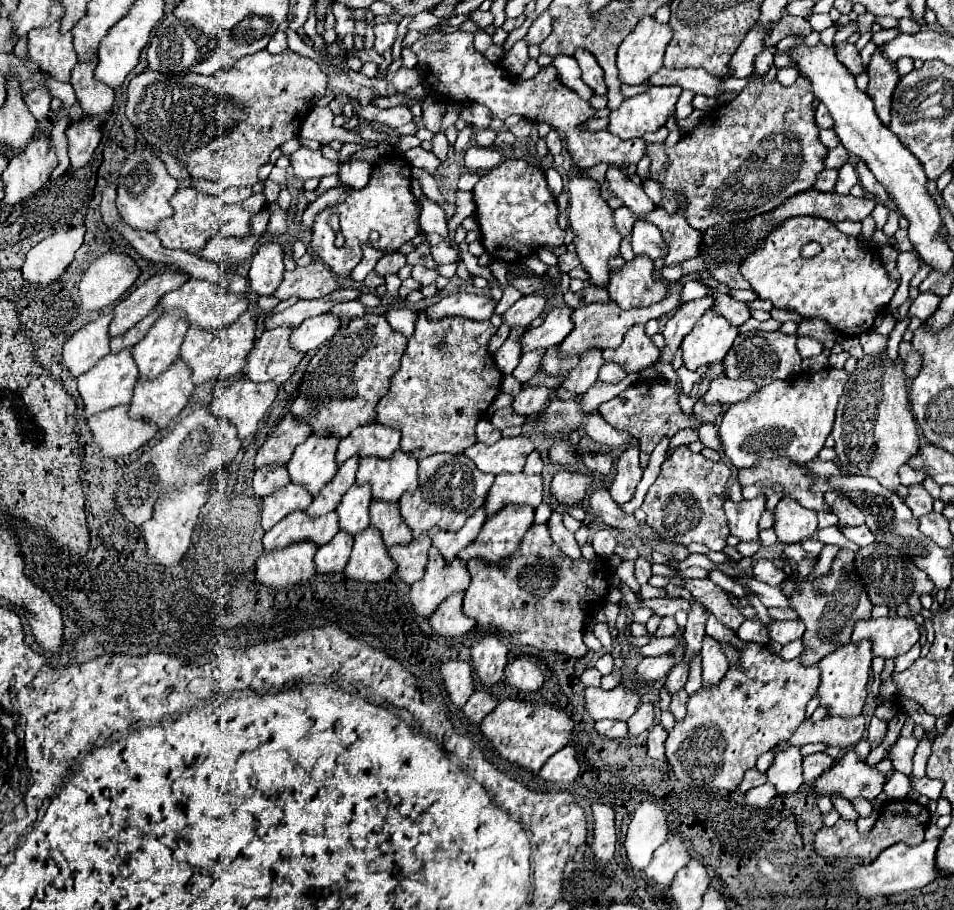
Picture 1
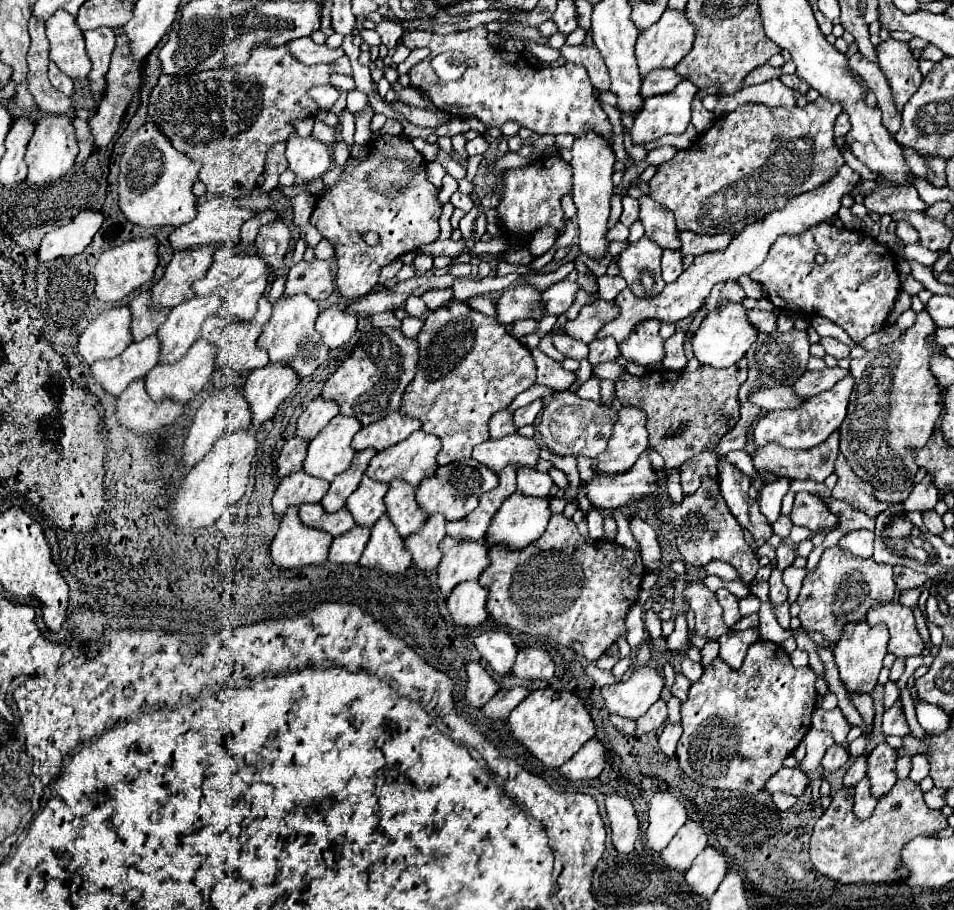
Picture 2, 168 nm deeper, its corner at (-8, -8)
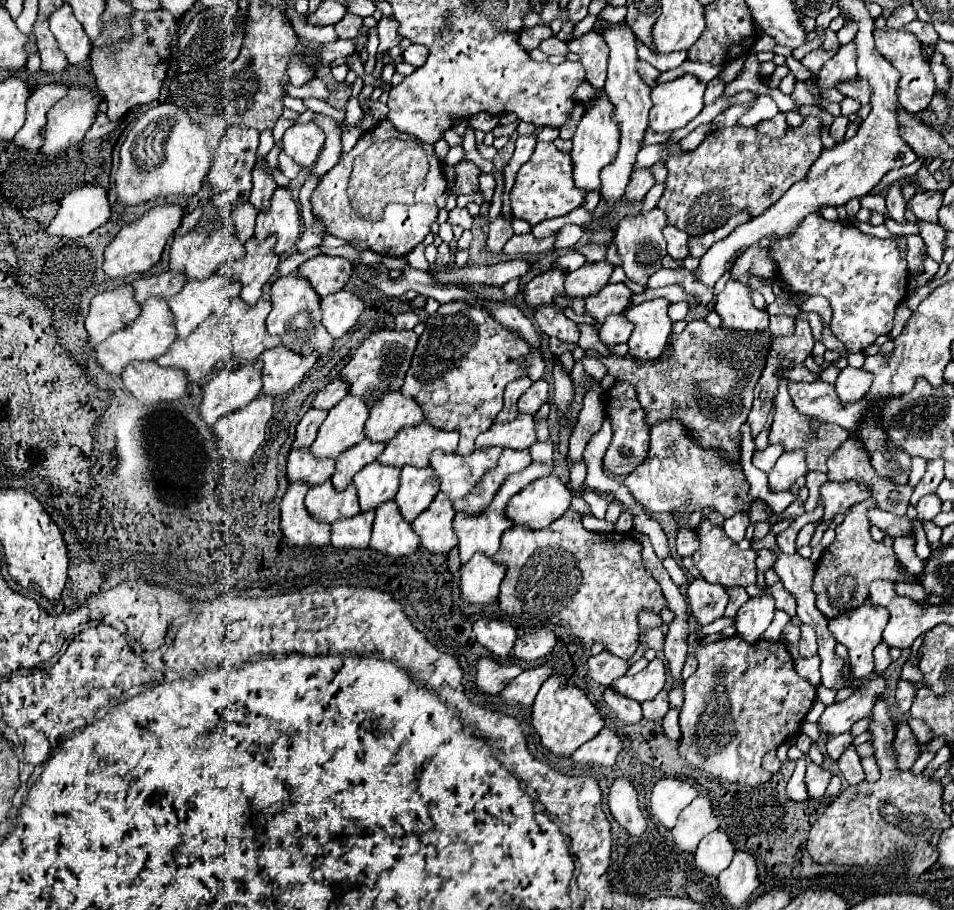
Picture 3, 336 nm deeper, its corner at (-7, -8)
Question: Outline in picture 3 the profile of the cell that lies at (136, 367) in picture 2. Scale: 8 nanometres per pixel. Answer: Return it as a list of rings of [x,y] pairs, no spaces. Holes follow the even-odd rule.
[[[150,297],[146,303],[142,303],[142,311],[134,323],[126,325],[124,329],[118,329],[96,347],[98,365],[112,375],[120,375],[130,361],[150,361],[164,355],[170,349],[170,345],[176,341],[176,337],[178,335],[174,329],[174,315],[168,303],[162,297]]]

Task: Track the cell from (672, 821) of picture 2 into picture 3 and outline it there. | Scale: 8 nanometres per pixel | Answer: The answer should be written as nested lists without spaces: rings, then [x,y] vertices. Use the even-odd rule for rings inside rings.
[[[674,777],[660,779],[654,785],[652,799],[650,799],[652,813],[666,829],[672,829],[678,819],[678,813],[682,813],[682,809],[690,805],[690,801],[696,795],[698,795],[698,789],[686,779],[674,779]]]

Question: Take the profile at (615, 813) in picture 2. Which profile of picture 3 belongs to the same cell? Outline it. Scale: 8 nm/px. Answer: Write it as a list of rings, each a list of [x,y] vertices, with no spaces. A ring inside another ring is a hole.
[[[620,777],[614,779],[608,795],[608,807],[614,815],[614,819],[634,837],[642,835],[646,831],[646,819],[638,807],[638,791],[636,787]]]

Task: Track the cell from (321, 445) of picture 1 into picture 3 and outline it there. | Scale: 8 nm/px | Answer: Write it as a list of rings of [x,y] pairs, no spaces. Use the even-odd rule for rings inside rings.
[[[346,395],[334,409],[328,411],[324,425],[312,443],[312,453],[316,457],[332,457],[346,451],[348,447],[360,443],[364,435],[364,423],[368,419],[368,405],[362,397]]]

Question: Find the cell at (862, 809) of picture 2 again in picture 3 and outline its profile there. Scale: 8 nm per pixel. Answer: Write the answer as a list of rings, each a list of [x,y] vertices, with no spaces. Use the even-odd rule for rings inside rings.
[[[864,757],[862,767],[866,771],[866,781],[878,781],[880,779],[880,769],[878,769],[878,763],[874,757]]]

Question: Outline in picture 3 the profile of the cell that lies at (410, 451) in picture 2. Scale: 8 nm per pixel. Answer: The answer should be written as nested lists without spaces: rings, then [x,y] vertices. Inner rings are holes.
[[[422,421],[420,425],[406,427],[396,433],[384,453],[378,457],[382,465],[390,467],[426,467],[434,449],[454,451],[458,447],[458,431],[446,431]]]

